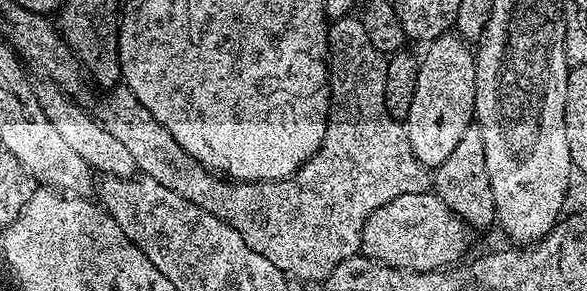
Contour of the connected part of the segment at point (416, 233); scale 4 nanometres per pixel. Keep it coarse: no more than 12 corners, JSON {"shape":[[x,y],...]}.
{"shape":[[434,192],[367,215],[361,253],[389,268],[442,270],[468,226]]}

